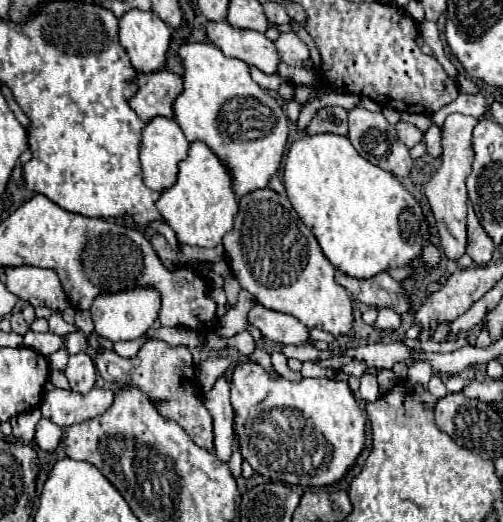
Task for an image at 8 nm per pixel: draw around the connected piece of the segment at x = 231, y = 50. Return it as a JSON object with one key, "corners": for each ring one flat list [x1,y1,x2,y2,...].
{"corners":[[208,22,206,36,224,52,224,56,240,58,266,74,274,74,278,70,280,58,276,56,276,48,262,32,234,28,228,22]]}

